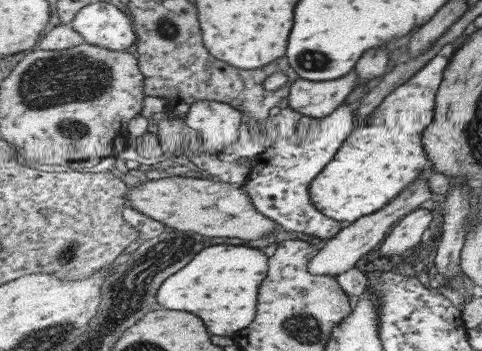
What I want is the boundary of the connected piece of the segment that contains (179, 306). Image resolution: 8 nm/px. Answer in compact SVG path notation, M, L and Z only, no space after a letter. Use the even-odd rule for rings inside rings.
M217 245L203 249L185 269L171 275L157 293L157 301L173 311L197 313L213 335L235 335L249 327L257 315L259 285L267 277L269 259L263 251L243 245Z

